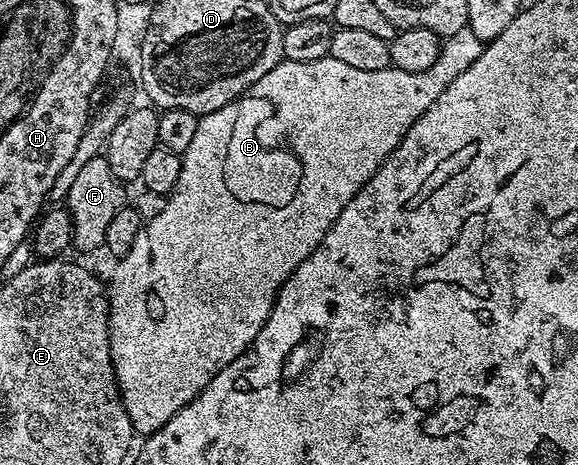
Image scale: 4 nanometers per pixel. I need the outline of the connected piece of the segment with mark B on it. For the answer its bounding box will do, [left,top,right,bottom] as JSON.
[111,29,483,433]

